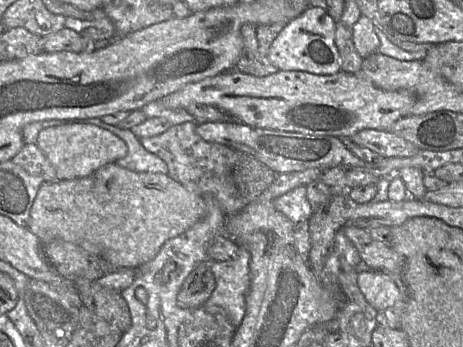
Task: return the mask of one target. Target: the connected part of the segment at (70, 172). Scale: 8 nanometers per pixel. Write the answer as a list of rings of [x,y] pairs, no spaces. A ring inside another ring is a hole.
[[[65,124],[47,128],[39,133],[36,143],[54,166],[58,181],[86,177],[128,153],[128,147],[121,138],[98,125]]]

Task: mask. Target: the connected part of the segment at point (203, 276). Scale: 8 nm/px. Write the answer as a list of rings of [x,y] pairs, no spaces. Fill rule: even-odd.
[[[211,261],[201,262],[186,278],[177,296],[181,308],[195,309],[203,306],[216,288]]]

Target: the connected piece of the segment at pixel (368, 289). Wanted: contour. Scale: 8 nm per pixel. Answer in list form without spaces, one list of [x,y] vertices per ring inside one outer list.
[[[365,270],[358,274],[357,284],[367,302],[378,312],[403,301],[402,290],[395,284],[395,277],[388,273]]]

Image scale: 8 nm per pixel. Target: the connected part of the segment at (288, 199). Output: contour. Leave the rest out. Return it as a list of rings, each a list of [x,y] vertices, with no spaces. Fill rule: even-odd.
[[[299,186],[273,200],[275,208],[286,216],[296,227],[305,227],[314,208],[307,199],[307,186]]]

